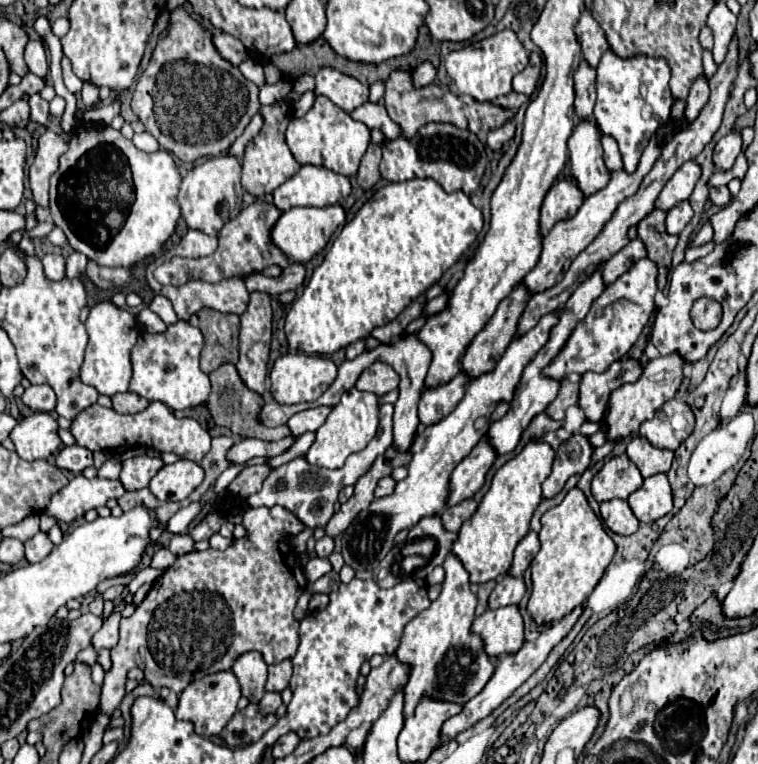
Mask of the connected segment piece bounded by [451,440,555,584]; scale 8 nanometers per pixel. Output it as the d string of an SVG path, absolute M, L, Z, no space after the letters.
M531 440L517 456L513 456L511 460L507 460L495 472L489 490L485 492L483 500L479 502L475 514L469 520L463 522L463 526L459 530L459 538L453 544L453 548L451 548L459 556L461 564L467 568L467 572L471 574L471 582L473 584L495 580L499 574L507 574L507 568L511 566L511 560L513 560L515 546L529 532L529 520L531 520L535 508L541 502L541 484L551 474L553 460L555 460L555 450L547 442L543 442L543 440Z

